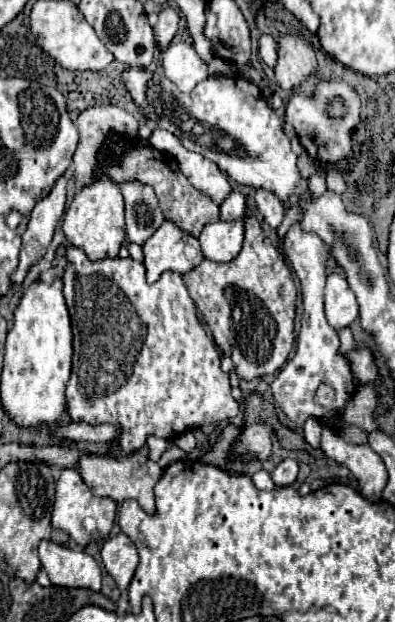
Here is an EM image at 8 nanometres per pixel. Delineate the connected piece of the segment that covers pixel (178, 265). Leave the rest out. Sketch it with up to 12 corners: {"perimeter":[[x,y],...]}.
{"perimeter":[[164,221],[142,245],[146,279],[186,273],[204,255],[194,235]]}

